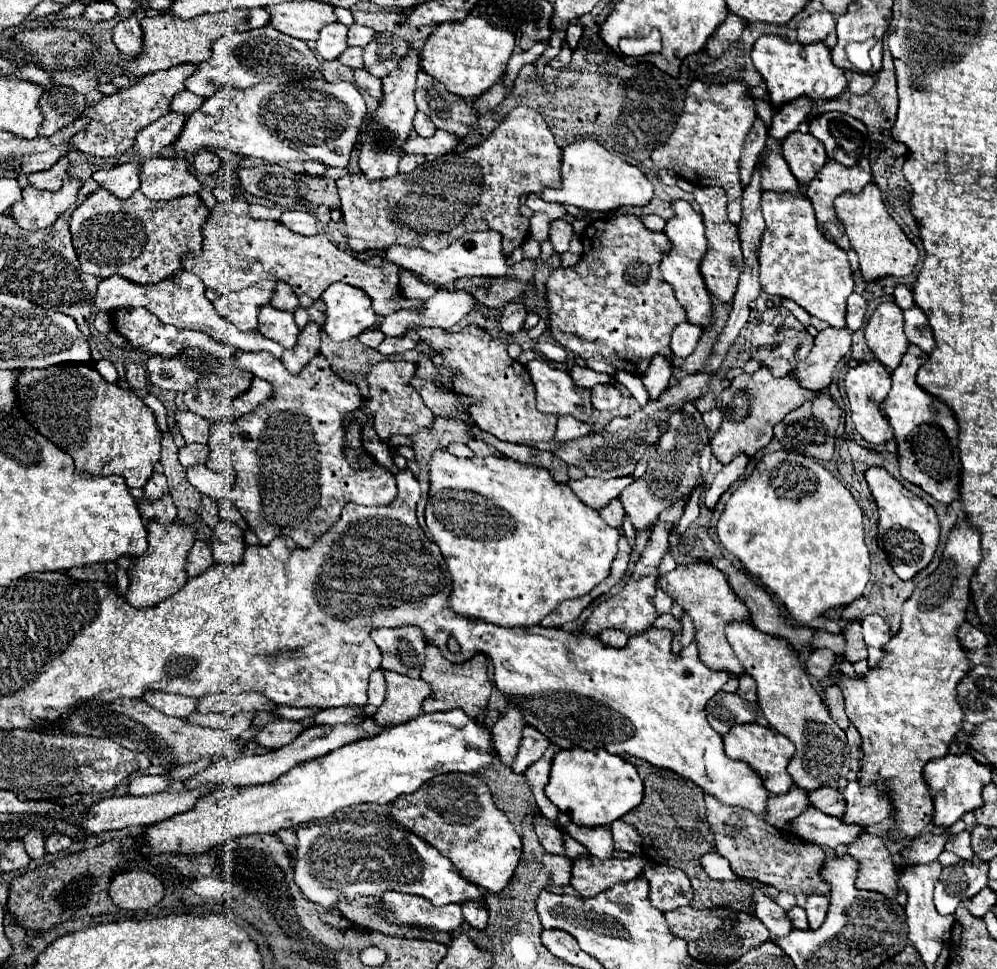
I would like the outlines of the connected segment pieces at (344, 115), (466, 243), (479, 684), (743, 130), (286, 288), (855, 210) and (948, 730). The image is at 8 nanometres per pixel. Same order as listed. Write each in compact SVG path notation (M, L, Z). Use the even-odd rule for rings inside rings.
M324 78L306 80L298 84L256 84L248 90L236 90L232 86L220 88L212 98L188 118L182 134L174 142L174 152L194 152L202 146L226 148L238 156L254 156L268 162L290 162L290 160L318 160L326 166L348 166L348 158L352 148L362 134L362 120L366 114L366 104L362 94L350 82L330 84Z
M484 230L484 232L470 232L460 236L454 244L448 248L432 254L422 248L406 248L406 246L390 246L384 250L382 260L388 260L392 264L398 264L404 270L412 270L424 278L428 278L432 284L446 286L462 276L488 276L488 278L502 278L508 276L512 270L512 264L508 264L508 256L504 256L502 250L502 236L496 230Z
M426 644L426 664L422 668L420 678L426 680L432 688L430 698L424 700L424 706L422 706L424 712L446 712L446 710L462 708L464 712L468 712L468 716L476 718L486 710L488 698L492 692L492 684L488 680L488 658L482 656L480 652L474 654L470 658L470 662L454 664L454 662L446 660L442 656L442 652L438 648L434 648L434 644Z
M694 80L688 86L684 102L684 114L678 118L676 130L666 144L652 152L652 162L656 168L676 172L694 186L722 186L728 196L728 220L738 224L742 218L742 208L738 204L742 196L740 152L756 118L750 86L740 80L728 84L704 84Z
M276 282L276 292L272 294L272 300L270 304L278 310L296 310L300 304L298 304L298 298L296 294L292 292L292 286L290 284L284 284L284 282Z
M868 182L864 190L856 196L844 192L844 196L836 198L834 208L836 208L836 216L846 226L846 234L850 238L852 248L858 252L860 270L866 280L876 280L884 276L908 276L914 270L920 256L918 248L910 242L904 230L888 214L878 184Z
M964 518L950 532L940 566L928 578L918 582L912 596L904 602L902 626L898 634L894 634L892 640L886 644L888 650L880 666L876 670L868 670L866 678L852 680L846 674L832 672L830 678L820 682L824 688L830 684L838 684L842 688L846 698L846 710L850 712L848 718L862 736L864 764L862 764L860 784L872 784L884 780L890 786L892 804L898 810L898 826L890 830L890 838L894 840L916 838L932 820L934 800L932 794L928 794L928 784L924 780L924 764L932 758L946 756L950 742L962 730L964 710L958 704L956 686L968 674L970 662L968 662L968 650L960 644L958 630L966 622L966 608L972 600L970 578L974 576L978 564L980 564L980 532L976 530L976 526L968 522L968 518Z

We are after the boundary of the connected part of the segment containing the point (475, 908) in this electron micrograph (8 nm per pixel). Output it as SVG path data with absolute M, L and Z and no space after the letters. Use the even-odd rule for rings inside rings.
M468 900L468 904L462 904L462 912L464 912L464 920L472 926L472 928L484 928L488 922L488 910L484 908L484 904L476 902L476 900Z

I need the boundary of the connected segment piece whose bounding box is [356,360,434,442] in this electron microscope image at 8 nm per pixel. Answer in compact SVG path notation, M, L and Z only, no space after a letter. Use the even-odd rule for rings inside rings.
M378 362L368 372L368 386L370 386L370 400L368 408L360 408L356 412L356 420L362 426L366 416L374 416L374 430L382 442L386 442L392 434L414 434L416 430L430 426L434 414L424 406L420 394L412 388L410 378L414 376L416 366L414 362Z

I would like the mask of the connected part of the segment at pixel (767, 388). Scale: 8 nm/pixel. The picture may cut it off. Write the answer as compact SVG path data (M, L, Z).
M764 366L752 374L742 372L740 376L736 376L732 380L730 388L726 388L720 394L720 410L722 410L724 420L722 420L720 430L710 440L714 456L722 464L728 464L738 452L754 456L760 448L764 448L772 440L772 428L788 412L792 412L794 408L804 404L804 400L814 400L816 396L820 396L820 392L822 390L800 388L800 384L796 384L796 380L792 380L792 374L788 374L784 378L776 378Z

